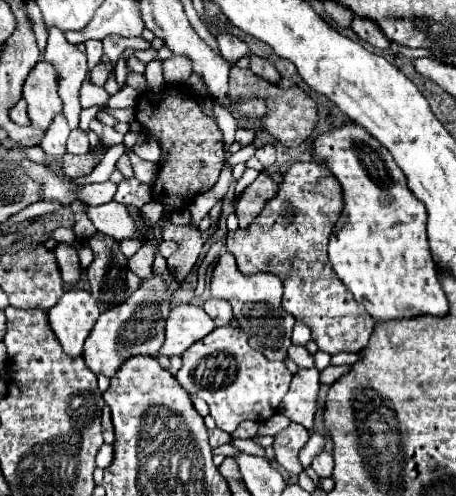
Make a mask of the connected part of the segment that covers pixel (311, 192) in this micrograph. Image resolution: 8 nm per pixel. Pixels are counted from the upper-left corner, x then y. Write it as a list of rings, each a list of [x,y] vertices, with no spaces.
[[[316,162],[292,164],[290,170],[284,174],[280,192],[266,204],[262,214],[248,228],[234,230],[232,240],[226,240],[226,246],[234,254],[236,266],[242,274],[270,272],[282,280],[284,310],[290,312],[296,318],[296,322],[304,322],[312,330],[312,340],[316,340],[320,350],[324,350],[328,354],[360,352],[366,348],[376,322],[370,318],[370,314],[366,314],[364,306],[354,300],[350,290],[346,290],[346,286],[342,286],[342,280],[332,272],[332,266],[328,260],[328,240],[330,240],[332,228],[336,226],[336,222],[344,210],[342,186],[340,186],[338,178],[330,172],[332,170],[328,170],[328,166],[318,166]]]

